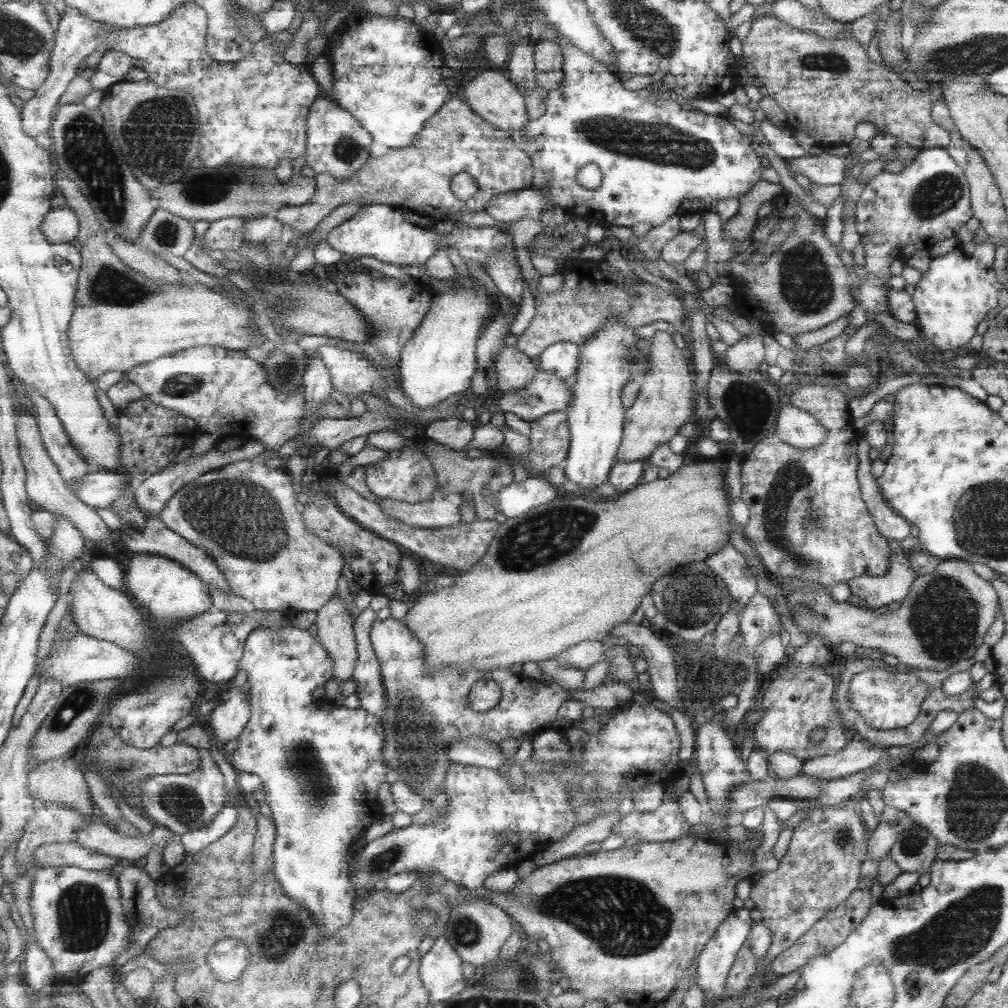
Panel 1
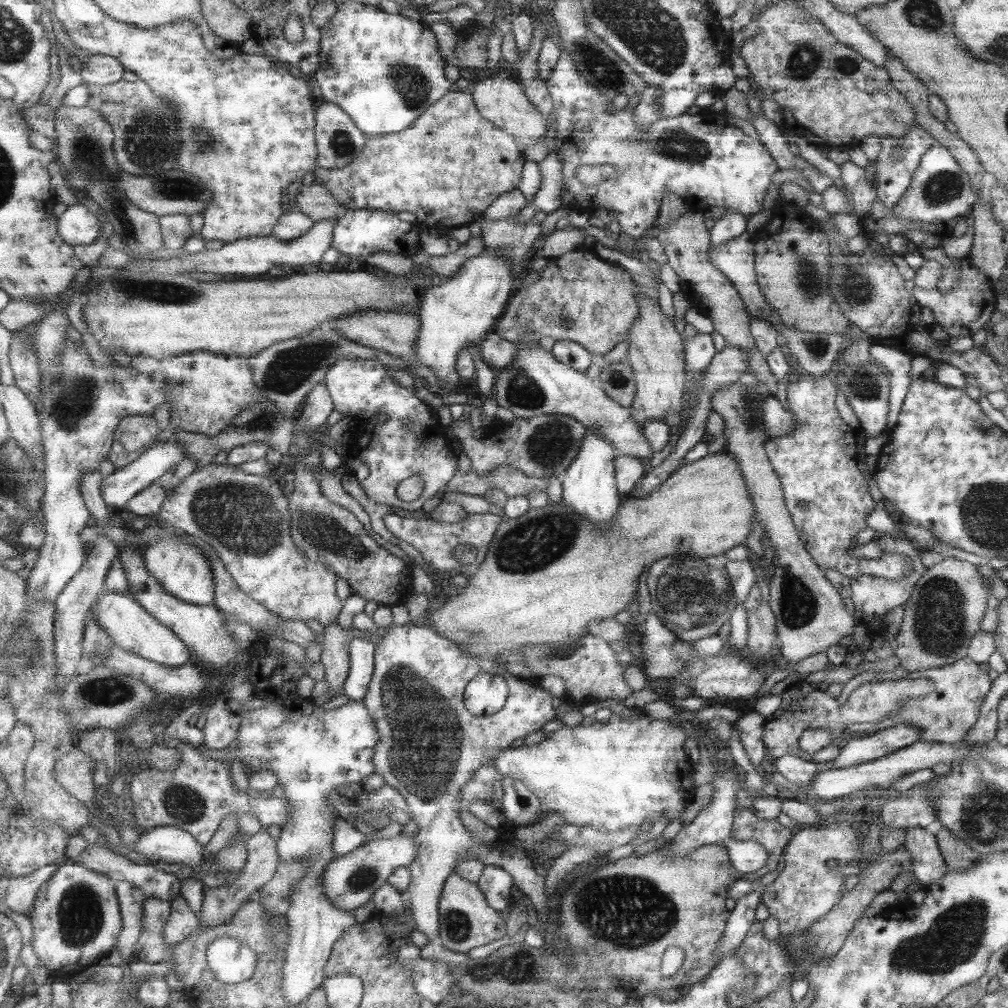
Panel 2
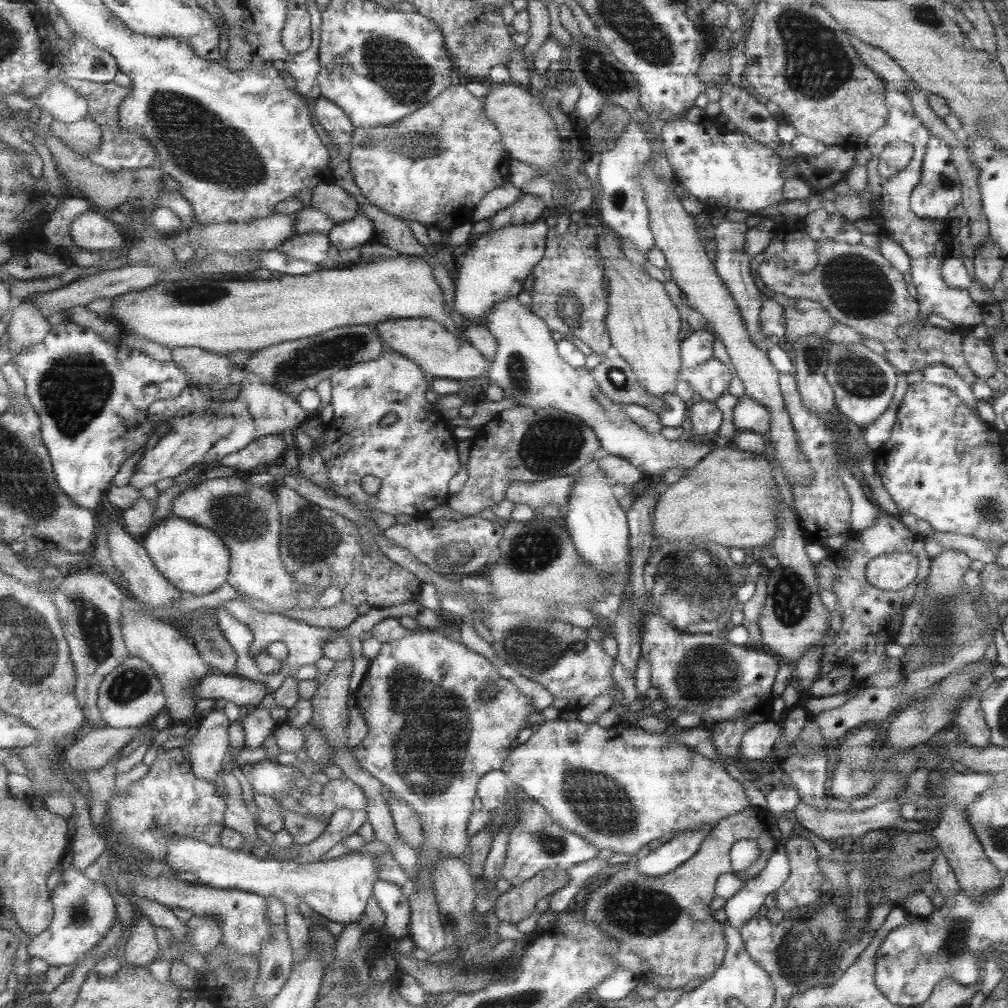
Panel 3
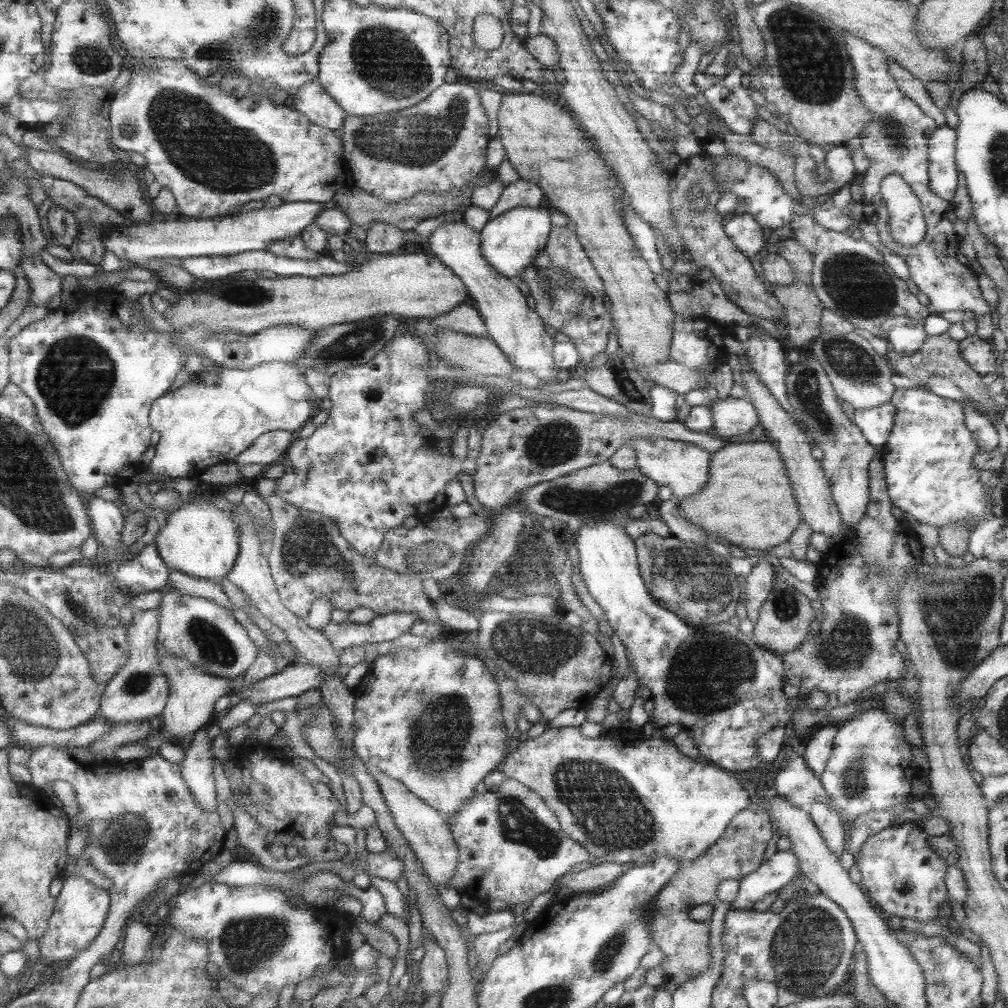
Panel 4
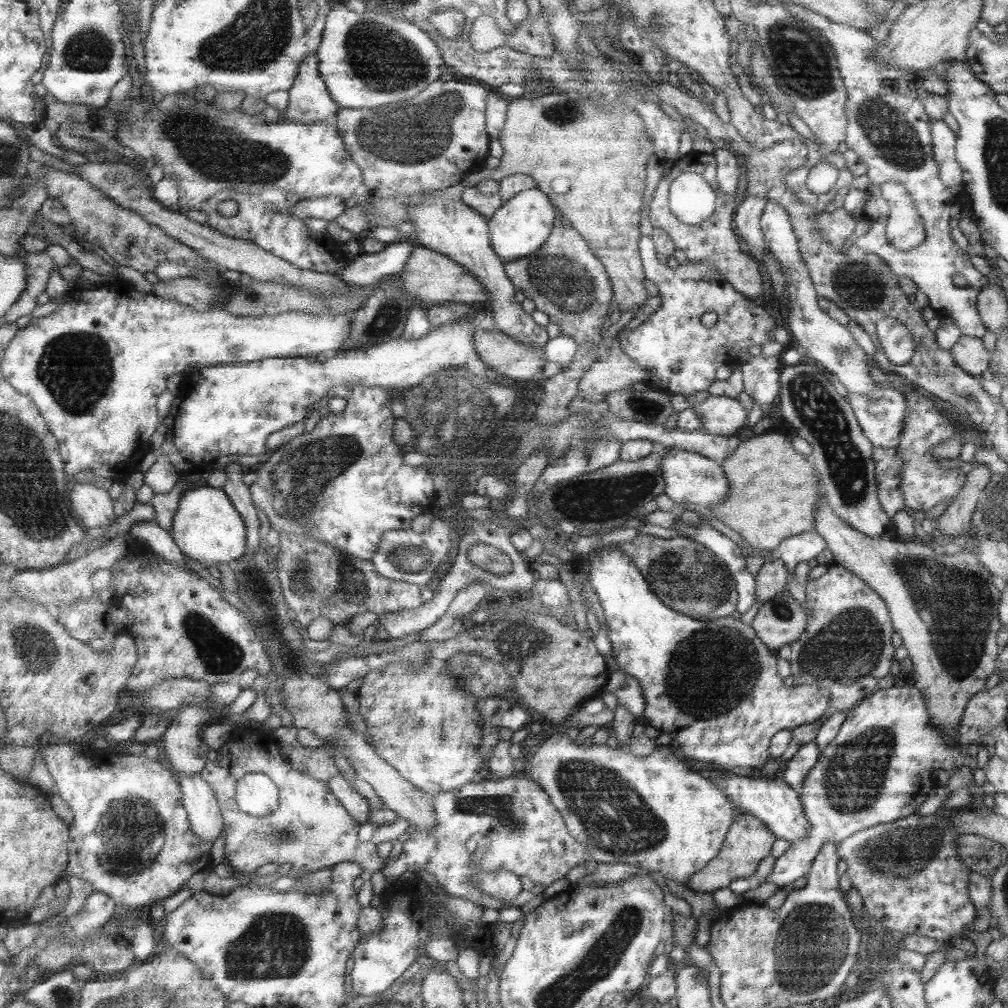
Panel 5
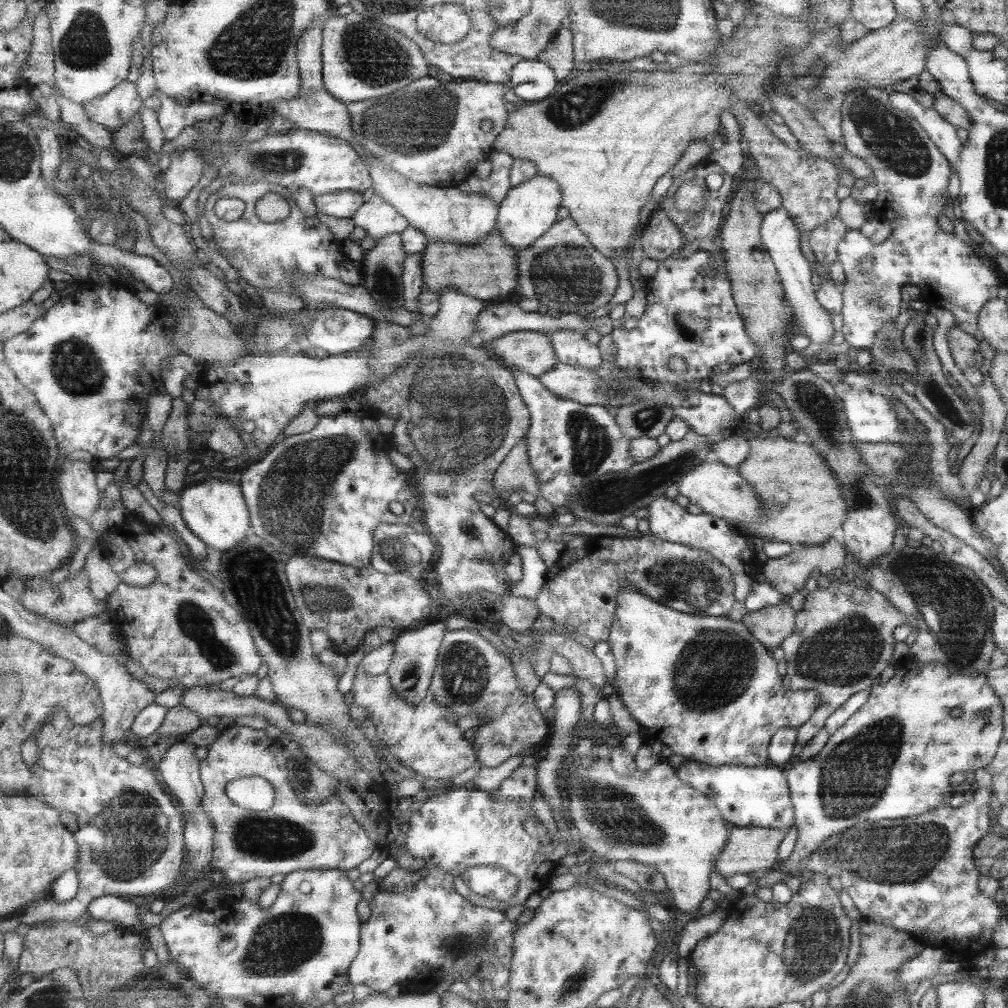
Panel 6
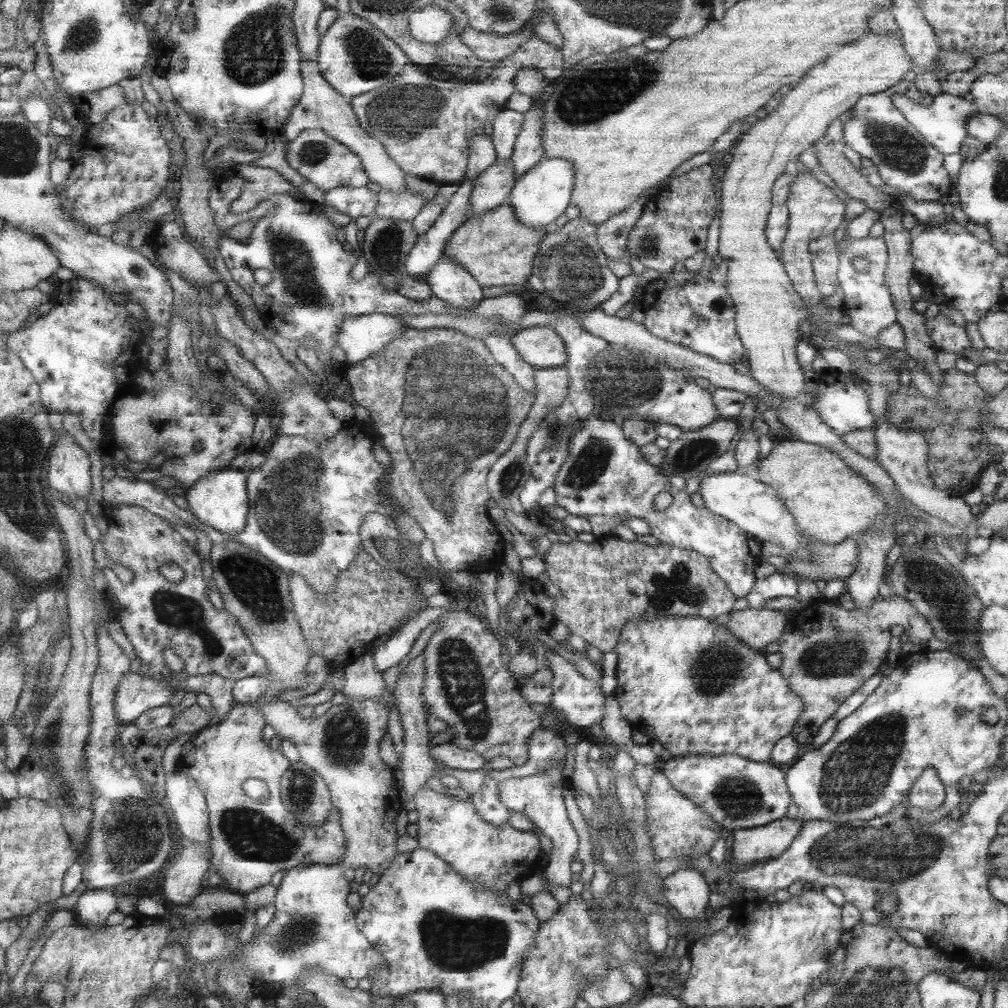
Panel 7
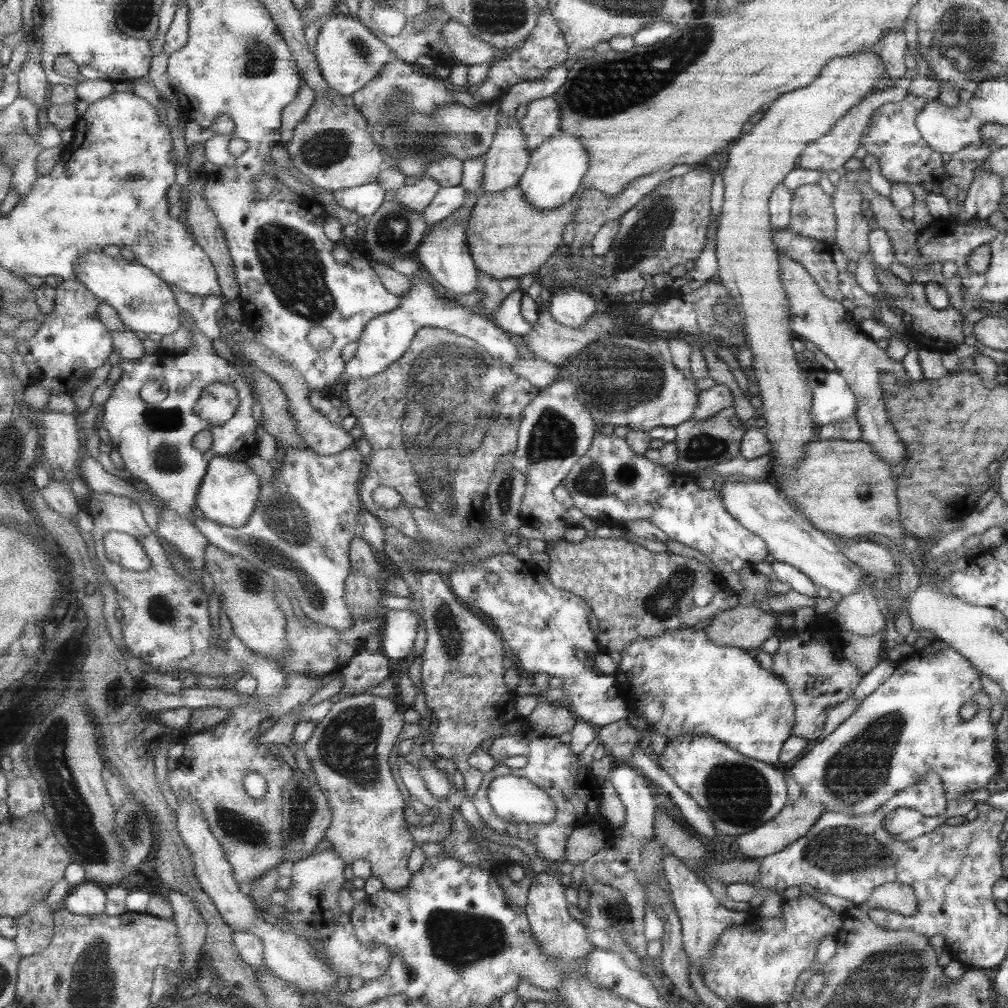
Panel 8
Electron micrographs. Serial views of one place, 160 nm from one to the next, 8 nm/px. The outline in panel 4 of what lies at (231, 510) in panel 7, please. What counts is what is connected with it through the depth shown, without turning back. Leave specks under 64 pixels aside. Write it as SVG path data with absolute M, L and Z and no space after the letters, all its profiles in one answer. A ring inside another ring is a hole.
M195 494L192 501L188 498L155 537L157 550L168 562L169 568L200 579L215 579L222 584L240 558L240 526L231 513L225 509L225 504L222 505L222 499L208 499L199 494Z

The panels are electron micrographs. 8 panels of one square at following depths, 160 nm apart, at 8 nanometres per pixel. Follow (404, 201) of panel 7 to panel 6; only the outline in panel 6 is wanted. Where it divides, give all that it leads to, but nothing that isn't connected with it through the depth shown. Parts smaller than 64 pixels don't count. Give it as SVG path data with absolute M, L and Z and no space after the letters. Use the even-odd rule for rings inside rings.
M372 193L366 203L354 214L353 221L373 238L402 233L410 224L393 205Z

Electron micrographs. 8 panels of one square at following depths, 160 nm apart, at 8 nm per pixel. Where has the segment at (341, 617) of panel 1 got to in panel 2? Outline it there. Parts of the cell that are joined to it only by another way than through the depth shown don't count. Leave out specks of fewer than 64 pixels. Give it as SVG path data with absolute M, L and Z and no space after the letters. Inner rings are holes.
M336 620L334 624L326 626L323 636L324 642L320 662L325 668L325 680L328 682L332 694L341 695L350 674L350 644L353 639L357 639L357 630L345 630Z

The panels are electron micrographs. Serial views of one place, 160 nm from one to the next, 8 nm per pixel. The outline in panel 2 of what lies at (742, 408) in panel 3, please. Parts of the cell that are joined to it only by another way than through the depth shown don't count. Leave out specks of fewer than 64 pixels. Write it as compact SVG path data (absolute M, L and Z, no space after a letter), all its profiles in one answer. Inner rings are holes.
M768 396L761 402L761 424L770 440L791 434L795 430L795 419L775 397Z

